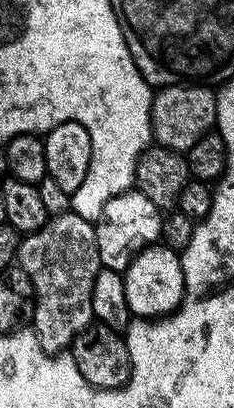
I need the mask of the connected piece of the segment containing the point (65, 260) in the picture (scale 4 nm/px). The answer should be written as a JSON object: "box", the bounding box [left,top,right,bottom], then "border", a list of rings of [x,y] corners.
{"box":[16,212,102,356],"border":[[[75,212],[53,214],[45,226],[38,228],[38,232],[21,237],[16,262],[22,268],[22,272],[26,272],[26,276],[30,276],[30,284],[34,284],[36,307],[30,326],[36,331],[38,344],[42,344],[45,352],[53,356],[67,351],[77,336],[94,322],[92,316],[94,276],[98,276],[98,272],[102,268],[98,256],[95,225],[82,220],[82,216],[78,216]]]}

